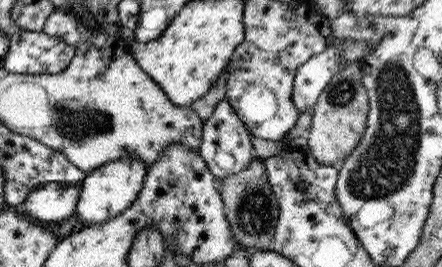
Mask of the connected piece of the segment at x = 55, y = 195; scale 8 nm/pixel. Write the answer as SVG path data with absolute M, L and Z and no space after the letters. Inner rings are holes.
M40 183L20 206L33 220L59 225L76 212L80 184Z

